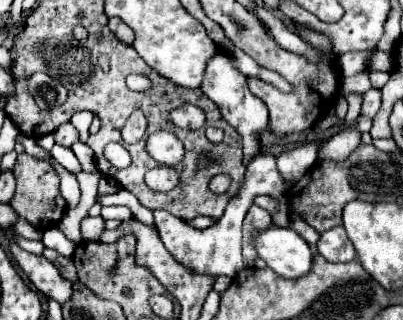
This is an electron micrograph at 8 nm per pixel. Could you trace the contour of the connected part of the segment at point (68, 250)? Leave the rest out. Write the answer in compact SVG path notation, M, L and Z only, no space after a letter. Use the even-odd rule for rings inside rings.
M51 227L44 231L42 242L45 247L51 248L63 256L73 257L76 245L70 242L57 227Z

